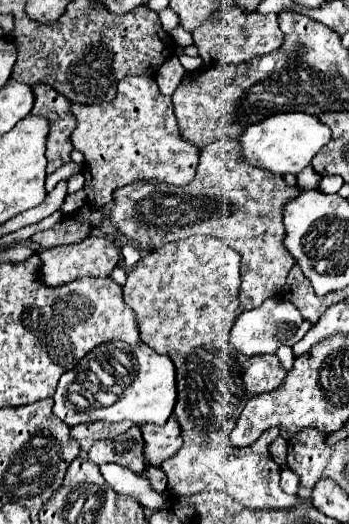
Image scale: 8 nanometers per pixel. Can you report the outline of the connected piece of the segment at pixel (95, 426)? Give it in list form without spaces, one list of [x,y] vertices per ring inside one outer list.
[[[96,421],[96,423],[82,423],[82,425],[74,425],[70,429],[70,437],[74,441],[80,443],[80,457],[86,457],[88,449],[102,437],[116,437],[124,431],[128,431],[132,427],[132,423],[104,423],[104,421]]]

